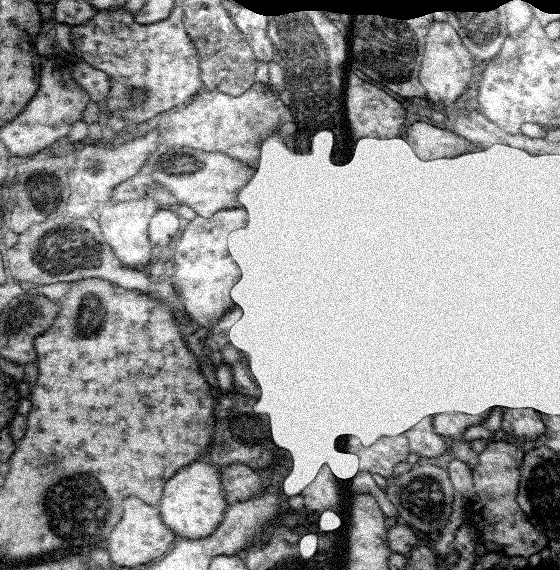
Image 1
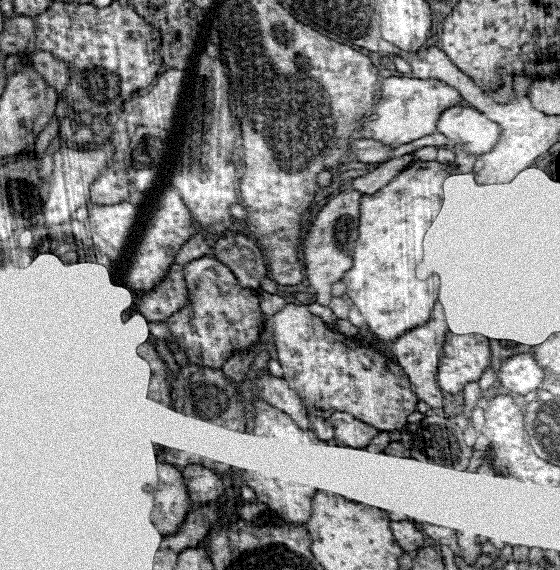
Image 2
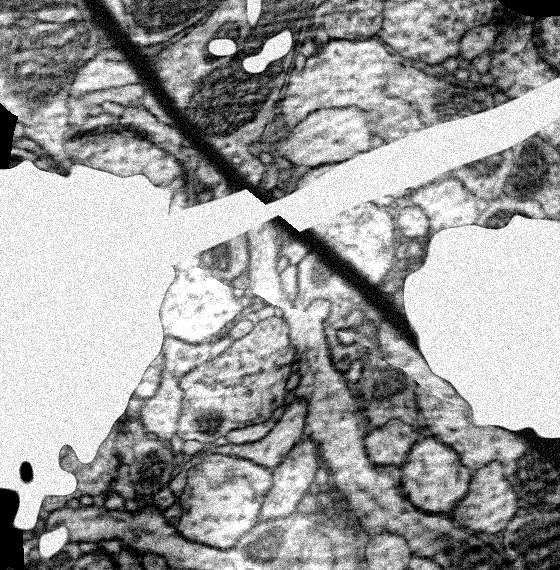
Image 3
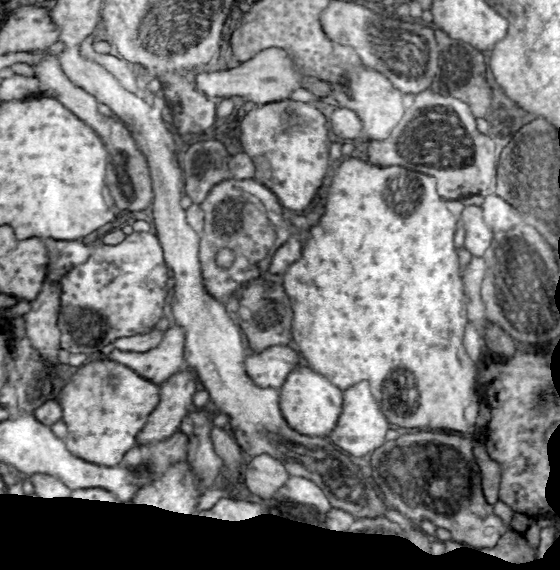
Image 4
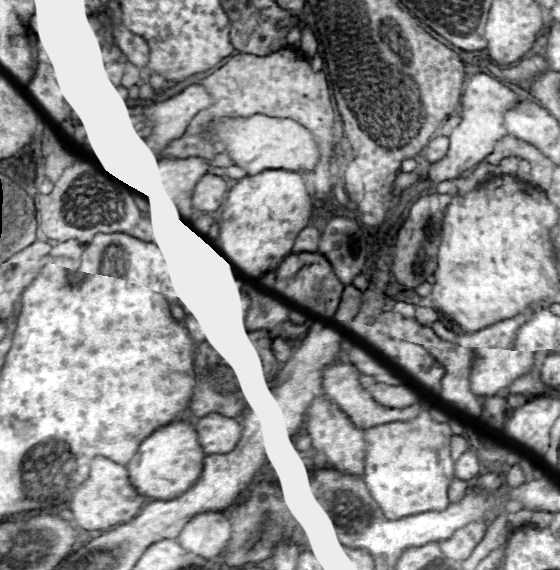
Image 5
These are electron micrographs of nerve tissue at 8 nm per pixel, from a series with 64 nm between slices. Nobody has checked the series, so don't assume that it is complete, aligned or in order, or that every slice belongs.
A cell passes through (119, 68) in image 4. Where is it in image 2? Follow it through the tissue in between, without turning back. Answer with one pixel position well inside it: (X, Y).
(365, 150)

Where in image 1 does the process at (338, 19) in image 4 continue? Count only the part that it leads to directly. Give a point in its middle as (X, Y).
(99, 168)

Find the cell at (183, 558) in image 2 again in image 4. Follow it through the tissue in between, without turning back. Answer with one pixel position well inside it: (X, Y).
(265, 476)

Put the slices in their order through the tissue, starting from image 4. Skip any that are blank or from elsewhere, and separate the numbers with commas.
4, 3, 5, 1, 2

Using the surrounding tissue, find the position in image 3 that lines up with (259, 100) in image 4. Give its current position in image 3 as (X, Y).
(309, 163)

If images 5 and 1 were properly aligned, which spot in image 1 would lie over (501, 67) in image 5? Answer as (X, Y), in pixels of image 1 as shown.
(438, 112)

